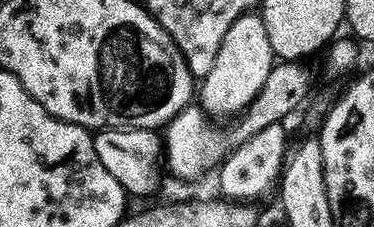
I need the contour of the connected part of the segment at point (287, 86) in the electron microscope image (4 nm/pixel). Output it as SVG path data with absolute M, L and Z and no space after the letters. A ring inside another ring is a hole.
M278 61L268 73L268 81L264 81L264 89L260 89L260 93L256 93L256 97L246 106L246 110L237 116L235 125L231 131L221 131L220 128L214 128L211 120L208 118L201 106L191 105L183 109L182 112L174 118L170 123L167 123L164 128L164 167L165 170L170 170L178 179L198 179L205 171L213 172L215 168L221 164L226 158L228 152L235 145L248 141L253 134L256 134L260 129L265 129L273 123L282 123L286 118L293 116L307 102L310 91L310 71L298 61Z

